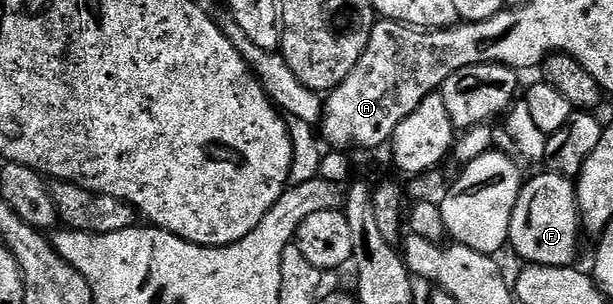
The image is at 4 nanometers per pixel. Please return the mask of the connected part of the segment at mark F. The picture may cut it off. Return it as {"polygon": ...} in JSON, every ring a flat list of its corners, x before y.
{"polygon":[[543,171,523,184,512,211,509,248,515,249,526,265,564,267,574,265,578,257,578,240,584,237,582,216,578,210,578,190,575,182,558,173]]}

